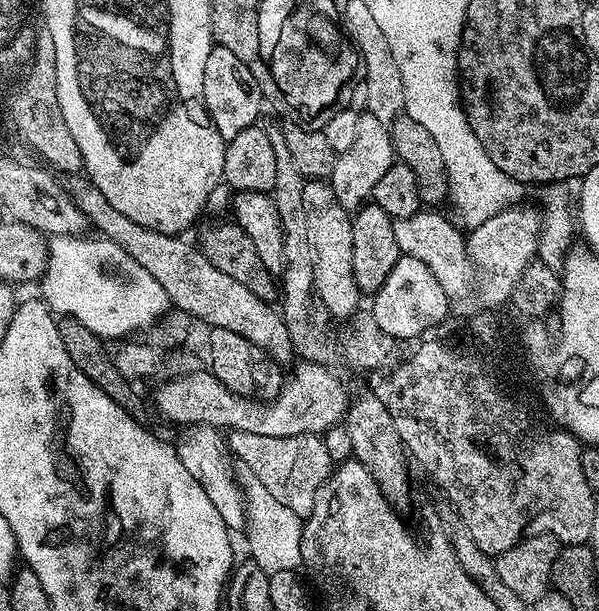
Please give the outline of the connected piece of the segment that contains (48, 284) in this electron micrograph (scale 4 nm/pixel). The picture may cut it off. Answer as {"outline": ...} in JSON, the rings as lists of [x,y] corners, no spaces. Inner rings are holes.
{"outline":[[[88,235],[49,236],[48,265],[38,285],[39,296],[53,314],[78,319],[78,323],[90,327],[90,331],[102,339],[124,337],[127,333],[150,328],[170,309],[162,283],[158,283],[146,267],[138,267],[138,263],[130,259],[118,243],[96,240],[91,241]]]}

